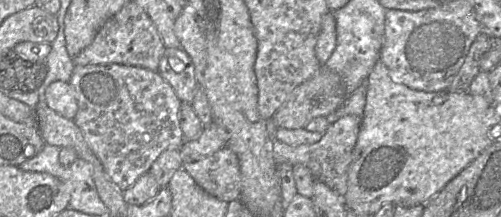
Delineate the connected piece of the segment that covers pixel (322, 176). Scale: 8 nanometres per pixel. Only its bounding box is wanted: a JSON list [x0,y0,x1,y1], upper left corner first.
[273,115,361,196]

